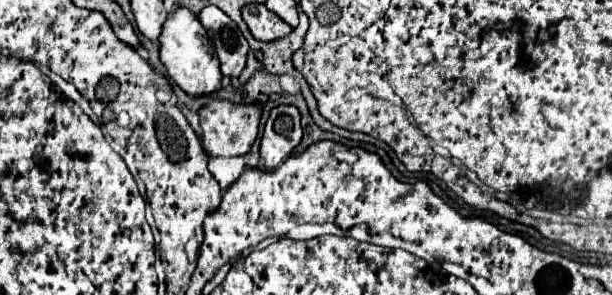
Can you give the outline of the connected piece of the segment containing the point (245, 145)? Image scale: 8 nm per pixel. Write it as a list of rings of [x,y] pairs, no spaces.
[[[212,101],[208,107],[200,109],[200,127],[204,131],[202,145],[206,153],[214,157],[238,157],[246,155],[256,141],[258,121],[262,107],[260,105],[234,105],[230,101]]]

